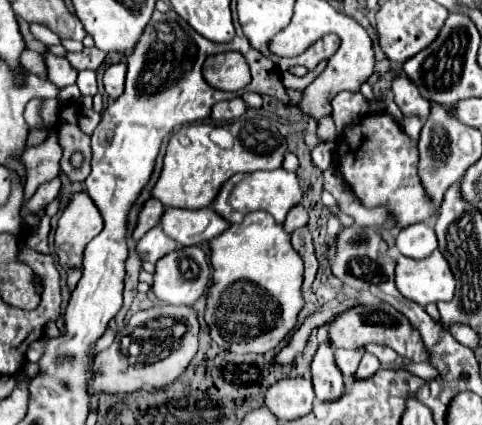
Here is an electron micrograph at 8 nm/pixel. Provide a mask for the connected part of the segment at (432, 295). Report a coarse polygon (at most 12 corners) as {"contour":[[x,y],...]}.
{"contour":[[436,250],[400,256],[396,286],[420,306],[448,302],[456,280]]}

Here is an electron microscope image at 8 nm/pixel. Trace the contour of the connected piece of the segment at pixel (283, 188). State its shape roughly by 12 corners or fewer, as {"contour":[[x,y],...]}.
{"contour":[[284,168],[232,176],[212,208],[232,224],[264,210],[284,224],[302,200]]}

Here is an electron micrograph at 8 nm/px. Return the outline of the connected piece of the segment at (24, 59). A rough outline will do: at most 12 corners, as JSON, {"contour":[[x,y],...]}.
{"contour":[[26,48],[20,56],[24,70],[42,76],[44,61],[38,52]]}

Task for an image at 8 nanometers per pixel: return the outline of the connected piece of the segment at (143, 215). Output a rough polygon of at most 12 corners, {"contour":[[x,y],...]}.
{"contour":[[150,198],[142,206],[132,238],[140,240],[160,226],[164,204]]}

